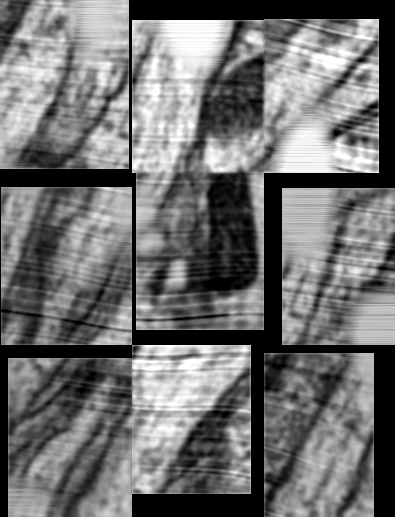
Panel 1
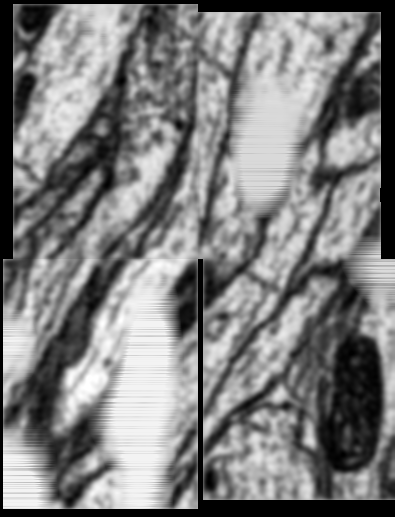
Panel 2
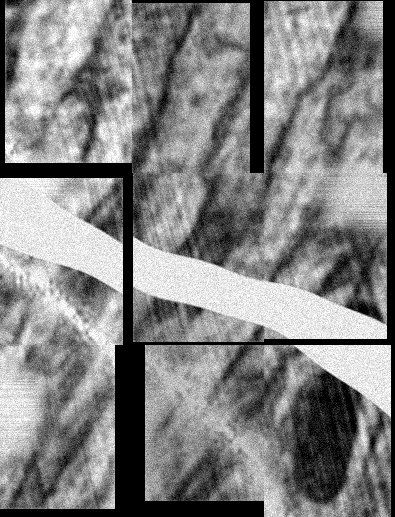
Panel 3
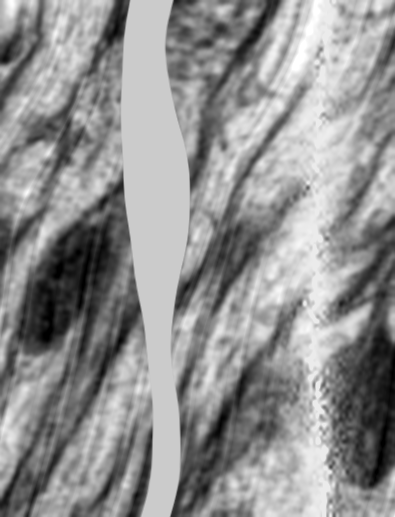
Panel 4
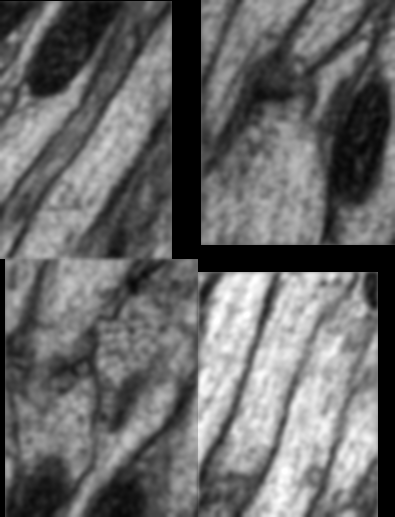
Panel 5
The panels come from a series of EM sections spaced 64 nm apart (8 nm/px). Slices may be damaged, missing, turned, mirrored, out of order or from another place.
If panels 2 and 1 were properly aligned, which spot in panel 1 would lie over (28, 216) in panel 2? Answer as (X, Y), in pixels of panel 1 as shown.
(30, 403)

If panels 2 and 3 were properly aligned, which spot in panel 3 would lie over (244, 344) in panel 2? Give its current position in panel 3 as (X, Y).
(230, 363)

